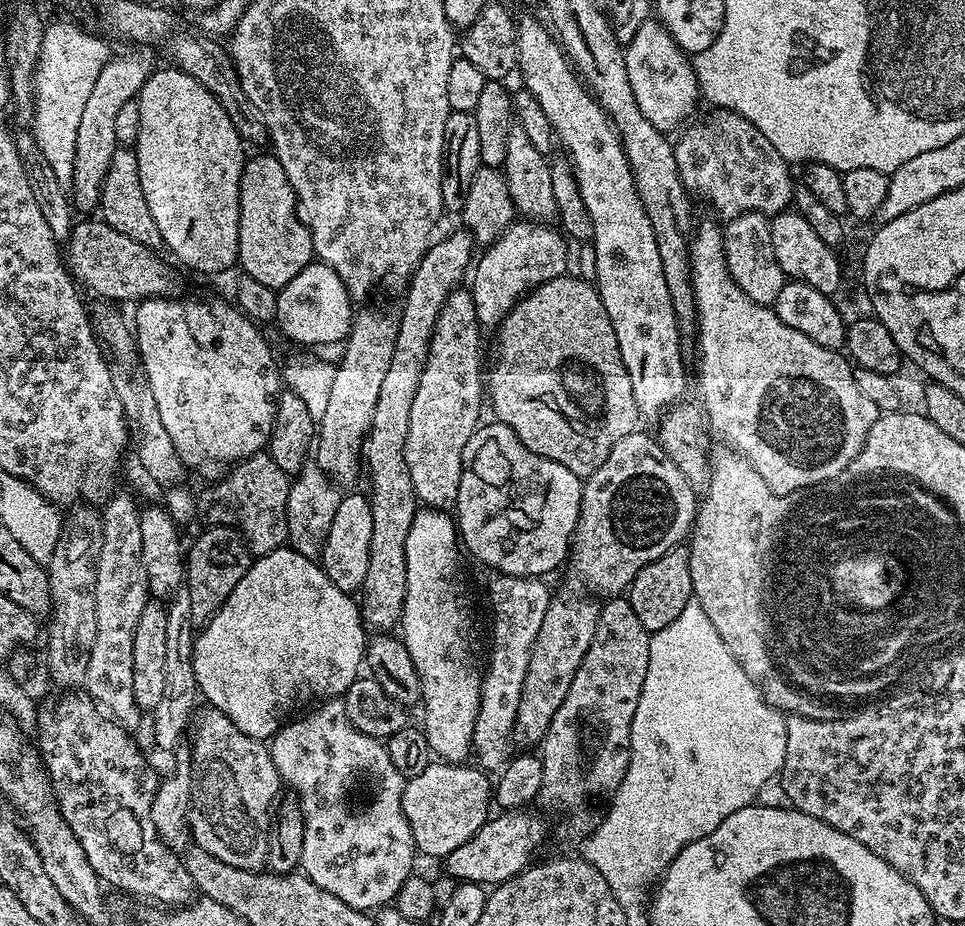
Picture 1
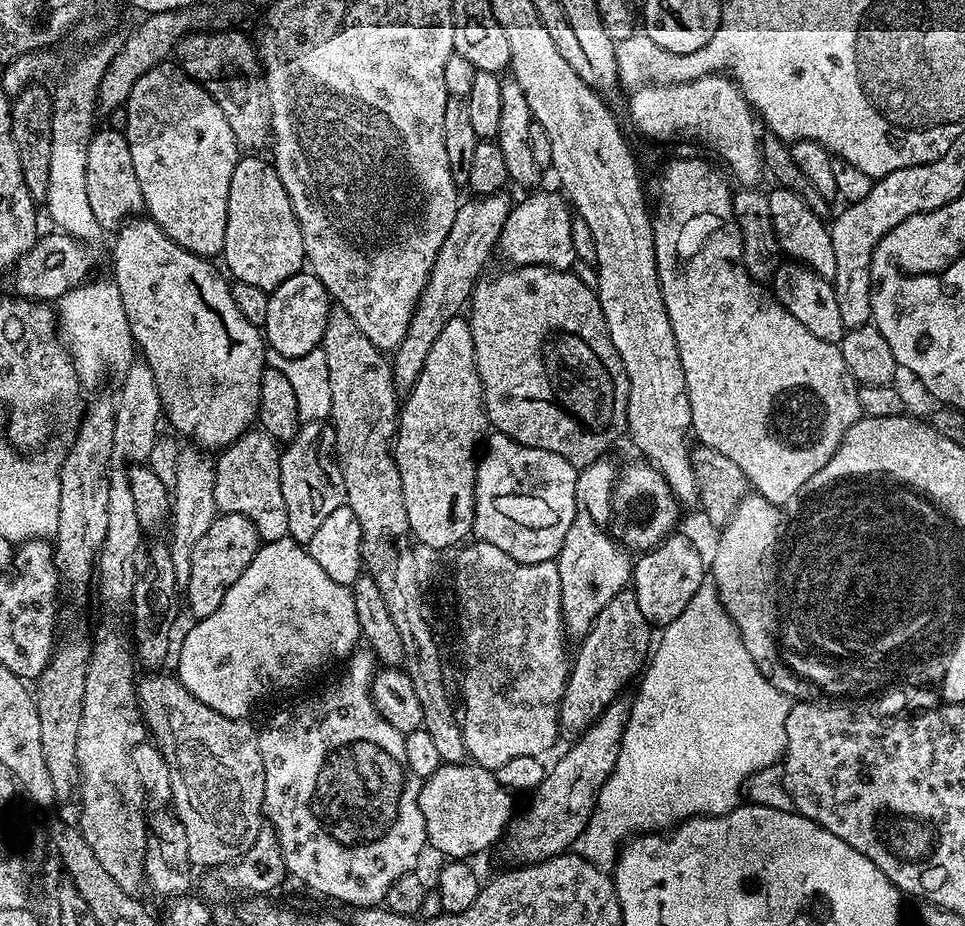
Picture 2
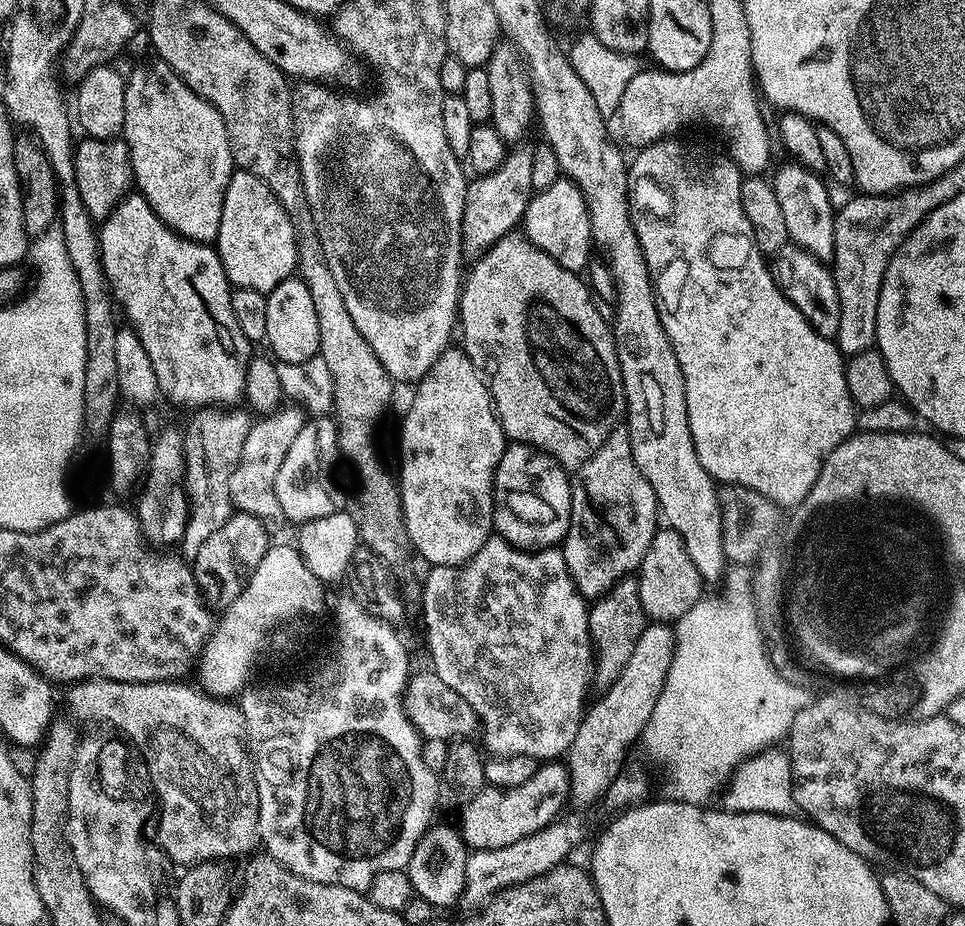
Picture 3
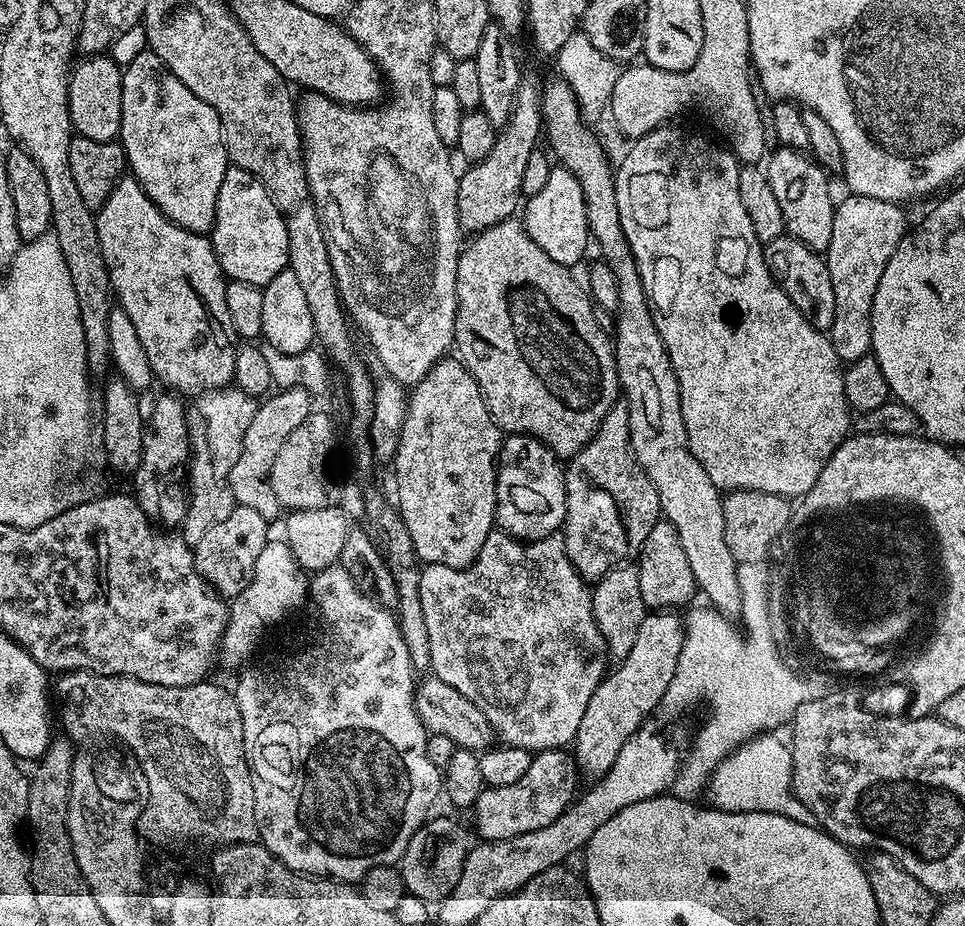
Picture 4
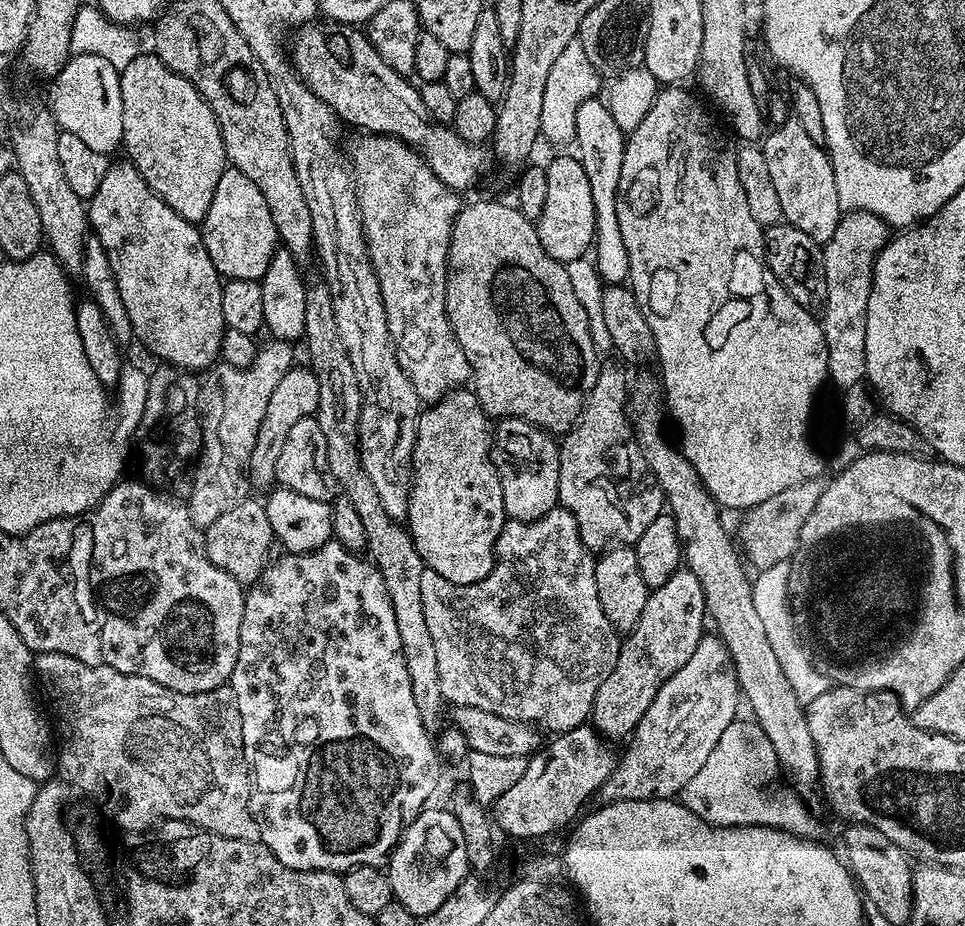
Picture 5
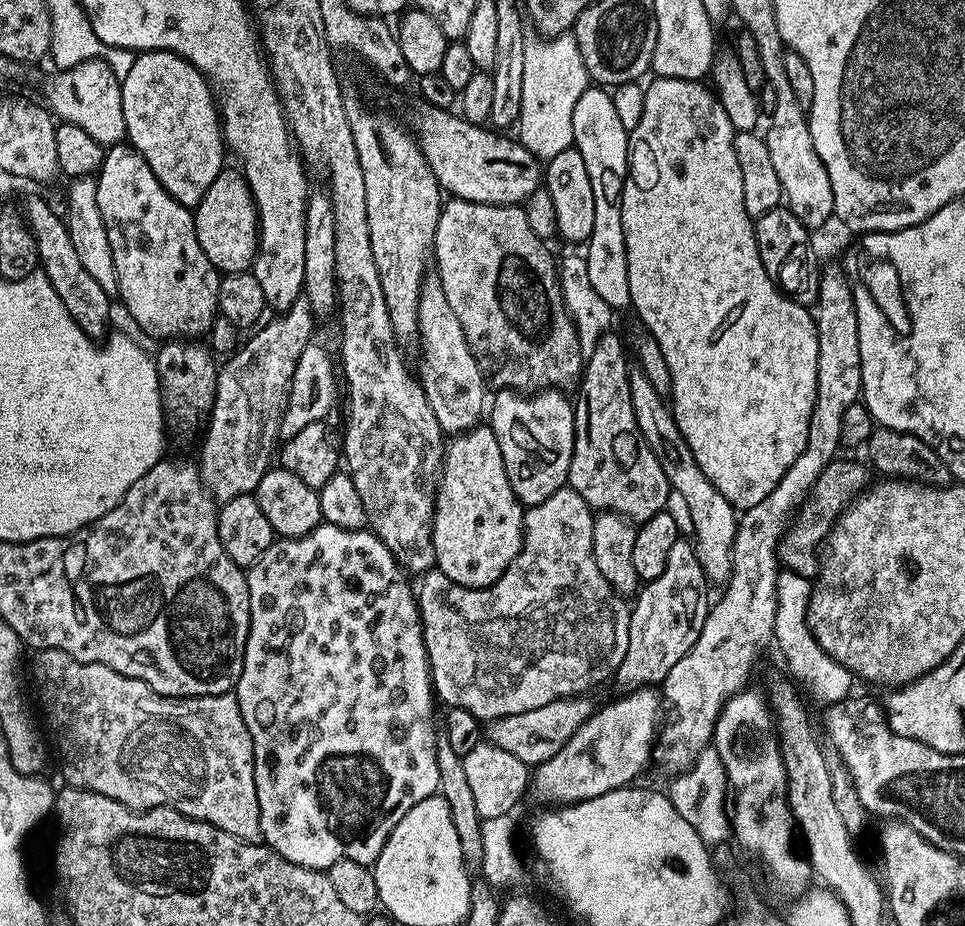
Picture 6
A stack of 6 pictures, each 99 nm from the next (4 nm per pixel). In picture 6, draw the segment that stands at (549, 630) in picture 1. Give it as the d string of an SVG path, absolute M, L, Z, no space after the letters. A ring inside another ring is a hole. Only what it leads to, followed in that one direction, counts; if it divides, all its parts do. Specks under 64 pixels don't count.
M607 331L596 345L594 354L585 359L584 371L578 381L580 397L574 400L574 454L570 458L567 487L582 494L584 501L596 512L617 512L633 522L643 522L669 507L670 489L666 474L662 474L662 466L658 466L658 458L654 458L650 446L638 430L634 406L630 406L630 356L625 341L623 344L614 333Z

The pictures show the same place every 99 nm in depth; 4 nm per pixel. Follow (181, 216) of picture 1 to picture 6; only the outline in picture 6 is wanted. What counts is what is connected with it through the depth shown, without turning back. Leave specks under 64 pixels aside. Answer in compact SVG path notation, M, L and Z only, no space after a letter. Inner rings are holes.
M142 52L130 66L130 74L120 81L120 88L127 143L146 160L154 178L183 208L195 209L210 190L210 182L226 168L222 121L208 81L192 63L173 52Z

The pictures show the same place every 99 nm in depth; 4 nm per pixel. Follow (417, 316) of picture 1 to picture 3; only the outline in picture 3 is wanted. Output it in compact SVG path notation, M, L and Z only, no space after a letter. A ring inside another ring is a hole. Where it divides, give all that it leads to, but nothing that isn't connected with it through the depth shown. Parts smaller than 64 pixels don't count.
M516 146L505 155L498 170L477 175L466 190L466 202L462 210L462 252L465 257L479 258L484 251L503 236L508 235L523 221L524 211L533 191L530 182L532 148Z

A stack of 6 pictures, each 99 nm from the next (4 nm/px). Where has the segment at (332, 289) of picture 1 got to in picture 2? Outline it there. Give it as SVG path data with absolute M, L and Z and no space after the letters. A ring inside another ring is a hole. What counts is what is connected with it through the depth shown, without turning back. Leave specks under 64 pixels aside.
M302 270L282 286L278 286L268 297L270 307L266 309L266 322L262 325L266 344L273 353L286 359L296 359L321 347L324 331L328 325L330 297L326 286L310 270Z

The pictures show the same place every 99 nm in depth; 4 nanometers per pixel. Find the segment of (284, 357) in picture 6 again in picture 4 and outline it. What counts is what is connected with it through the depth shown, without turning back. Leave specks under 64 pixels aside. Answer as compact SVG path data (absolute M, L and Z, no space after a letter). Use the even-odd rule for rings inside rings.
M235 386L202 392L191 397L187 405L190 495L182 535L190 546L195 546L210 526L222 522L222 518L230 518L233 508L237 507L236 499L232 497L230 470L234 470L234 462L238 462L242 438L246 438L246 429L250 427L250 418L254 418L256 405L253 397Z

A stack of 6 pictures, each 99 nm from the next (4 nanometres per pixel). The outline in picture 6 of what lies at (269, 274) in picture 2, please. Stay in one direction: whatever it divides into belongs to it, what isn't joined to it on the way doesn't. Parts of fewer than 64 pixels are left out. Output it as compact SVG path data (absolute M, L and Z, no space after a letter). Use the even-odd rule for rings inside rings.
M225 170L210 182L210 190L202 198L202 202L194 209L196 217L196 237L198 246L210 258L217 272L246 272L251 269L256 258L256 241L258 239L258 221L256 218L256 203L252 198L244 180L243 171Z

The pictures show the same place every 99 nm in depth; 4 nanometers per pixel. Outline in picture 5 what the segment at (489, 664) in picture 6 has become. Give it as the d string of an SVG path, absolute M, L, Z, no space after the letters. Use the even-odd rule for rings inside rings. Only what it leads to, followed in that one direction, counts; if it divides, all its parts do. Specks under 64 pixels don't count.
M563 506L552 508L545 516L537 520L505 519L504 529L496 543L496 565L482 578L482 582L473 584L455 584L446 582L442 574L425 567L422 574L422 611L426 614L426 626L434 641L434 651L438 658L438 682L442 682L442 694L445 701L452 706L478 706L478 710L490 710L490 714L498 714L502 718L510 718L518 722L526 722L541 729L549 728L549 733L559 734L579 728L591 717L594 694L598 694L598 686L606 682L610 670L614 670L614 662L618 662L618 654L622 643L621 633L606 618L606 610L602 610L602 602L598 602L598 582L594 582L596 561L593 553L582 542L578 534L578 522L570 510Z

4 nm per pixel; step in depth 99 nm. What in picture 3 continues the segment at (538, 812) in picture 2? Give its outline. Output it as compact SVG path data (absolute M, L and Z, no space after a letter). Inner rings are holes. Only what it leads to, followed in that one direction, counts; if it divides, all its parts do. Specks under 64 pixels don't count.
M645 623L638 638L638 646L634 646L634 654L630 654L630 662L626 662L622 674L618 674L614 683L599 693L600 697L593 704L591 701L587 705L580 718L578 734L574 734L574 742L566 753L573 805L576 803L578 807L584 808L595 800L599 801L625 771L624 759L632 743L635 740L637 743L643 737L650 714L654 714L654 706L658 702L658 694L662 694L675 649L676 633L671 623Z

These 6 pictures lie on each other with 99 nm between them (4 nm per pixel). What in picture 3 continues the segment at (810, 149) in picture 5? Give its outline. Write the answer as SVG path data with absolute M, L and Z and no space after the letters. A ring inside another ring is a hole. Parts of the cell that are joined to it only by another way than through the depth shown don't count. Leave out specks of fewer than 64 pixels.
M788 162L771 177L774 194L778 194L778 207L782 209L788 239L814 258L828 262L834 254L834 204L828 197L829 185L817 173L806 170L798 163Z

